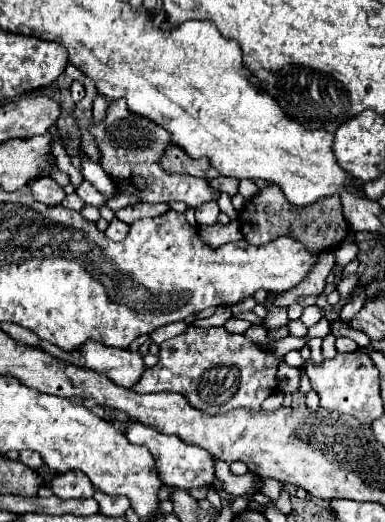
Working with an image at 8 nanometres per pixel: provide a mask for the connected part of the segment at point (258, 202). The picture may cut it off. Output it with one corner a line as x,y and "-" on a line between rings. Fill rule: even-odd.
269,184
263,190
259,190
259,194
243,206
243,210
239,212
239,224
241,224
243,236
245,236
245,240
249,240
249,244
259,246
263,242
273,240
275,236
285,234
285,236
299,240
303,246
307,246
313,252
323,252
323,250
339,246
339,242
345,238
345,234
349,230
347,222
343,220
341,202
339,202
337,194
325,196
325,198
317,200
315,204
297,208
293,204
287,204
287,198
275,184

